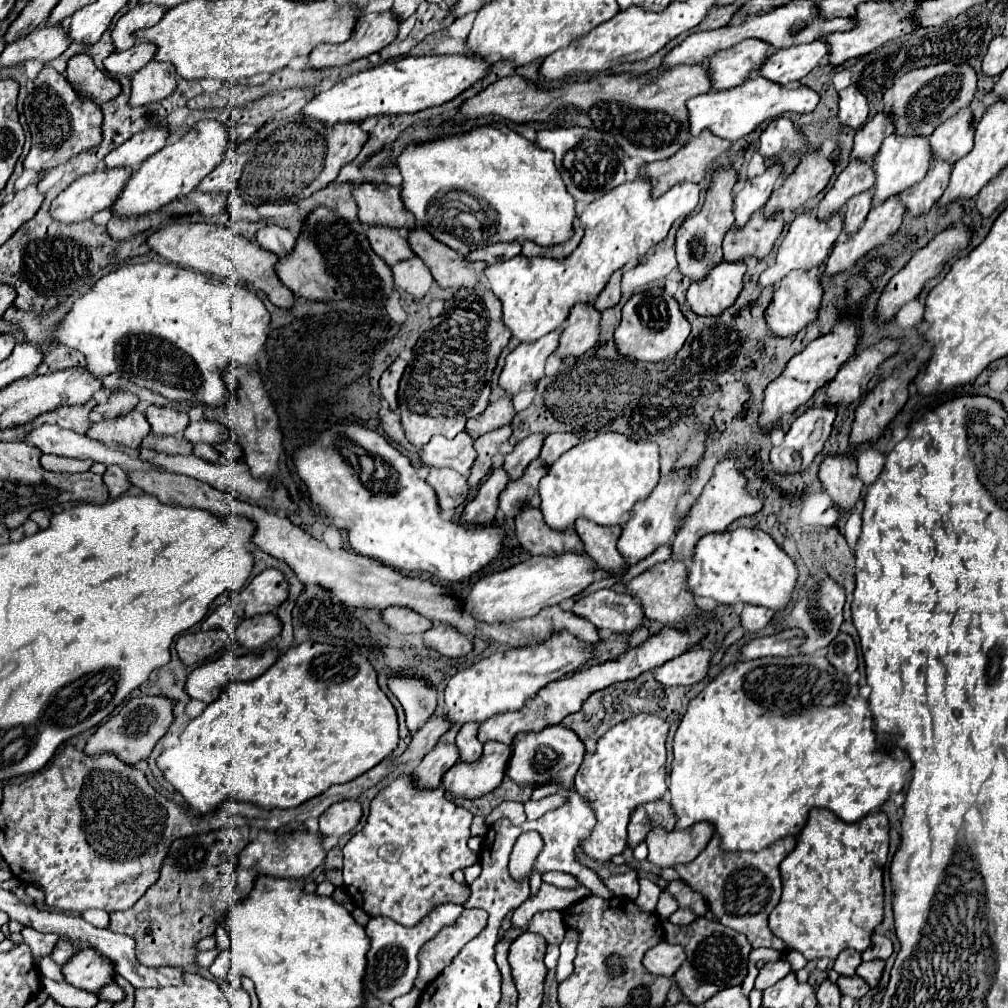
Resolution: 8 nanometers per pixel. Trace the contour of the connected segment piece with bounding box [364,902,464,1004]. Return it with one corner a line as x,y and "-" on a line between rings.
440,904
438,908
434,908
430,914
426,914
420,924
412,926
412,928
404,928
400,924
396,924
390,918
372,918
366,924
366,934
372,940
370,952
368,952
368,968
366,968
366,976
364,976
364,984
366,990
372,992
374,996
378,996
382,1002
390,1004
394,998
406,994
412,990
414,980
418,976
418,950
430,940
434,938
440,930
453,922
464,911
464,906
460,904

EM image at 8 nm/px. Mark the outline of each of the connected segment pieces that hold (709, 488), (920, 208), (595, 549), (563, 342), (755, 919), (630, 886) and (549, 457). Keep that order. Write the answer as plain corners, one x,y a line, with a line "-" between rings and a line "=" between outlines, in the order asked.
734,460
718,462
716,468
714,468
714,476
704,486
700,498
690,508
682,528
676,532
676,536
672,540
672,558
674,560
686,560
686,562
692,560
694,558
694,548
696,548
696,544
702,536
712,534
712,532
724,532
736,518
756,514
760,508
762,508
762,502
752,498
746,492
746,478
736,468
736,462
=
936,160
922,182
918,182
916,186
902,192
900,200
906,208
906,214
910,214
914,218
926,214
940,200
942,192
946,190
950,172
952,172
950,164
946,164
942,160
=
576,520
574,530
584,542
586,554
598,564
600,570
610,574
612,580
622,580
628,572
626,562
622,560
618,552
618,536
622,534
622,528
618,526
598,526
590,520
=
576,304
570,310
568,324
560,336
560,358
580,358
598,342
600,312
590,304
=
714,834
700,856
690,864
676,866
676,872
682,882
686,882
694,892
702,894
716,920
736,932
746,934
752,948
760,948
754,944
762,944
784,952
784,942
768,930
768,914
780,902
782,882
778,866
794,850
794,846
796,838
786,836
760,852
722,852
720,838
=
626,872
622,876
612,876
608,880
604,880
604,884
618,896
626,896
630,900
636,900
638,896
638,880
636,880
636,872
=
562,432
562,434
548,434
544,438
542,450
540,450
540,460
544,460
546,466
556,462
564,452
568,452
572,446
578,444
578,436

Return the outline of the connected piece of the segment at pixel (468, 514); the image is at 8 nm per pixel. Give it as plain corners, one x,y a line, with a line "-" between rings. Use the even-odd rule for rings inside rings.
496,468
480,486
476,498
464,508
460,520
466,526
488,526
496,518
498,494
508,484
508,476
502,468

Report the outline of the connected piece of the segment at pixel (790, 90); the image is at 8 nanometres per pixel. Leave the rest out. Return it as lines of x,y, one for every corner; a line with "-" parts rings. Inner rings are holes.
762,76
746,80
742,86
730,90
712,90
688,100
690,134
698,136
704,128
726,140
740,140
754,132
762,122
774,120
784,112
812,112
820,102
820,94
808,86
782,86

